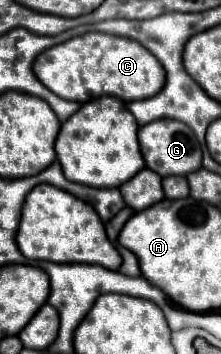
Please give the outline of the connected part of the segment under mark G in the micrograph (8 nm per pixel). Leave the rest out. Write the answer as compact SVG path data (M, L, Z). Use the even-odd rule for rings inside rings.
M155 120L139 128L139 146L149 170L155 170L159 176L187 176L201 168L201 146L193 130L179 120Z

